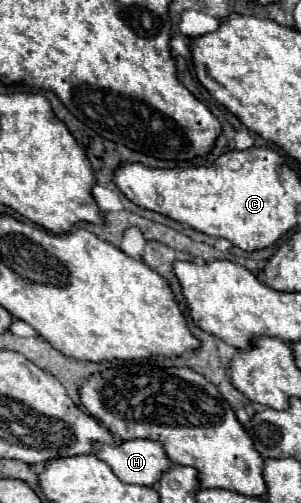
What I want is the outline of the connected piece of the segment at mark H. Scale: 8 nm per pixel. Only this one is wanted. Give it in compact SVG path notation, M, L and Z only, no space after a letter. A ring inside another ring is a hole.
M128 440L120 446L96 442L94 450L126 484L156 486L158 478L162 478L162 470L170 470L172 466L162 444L154 440Z

